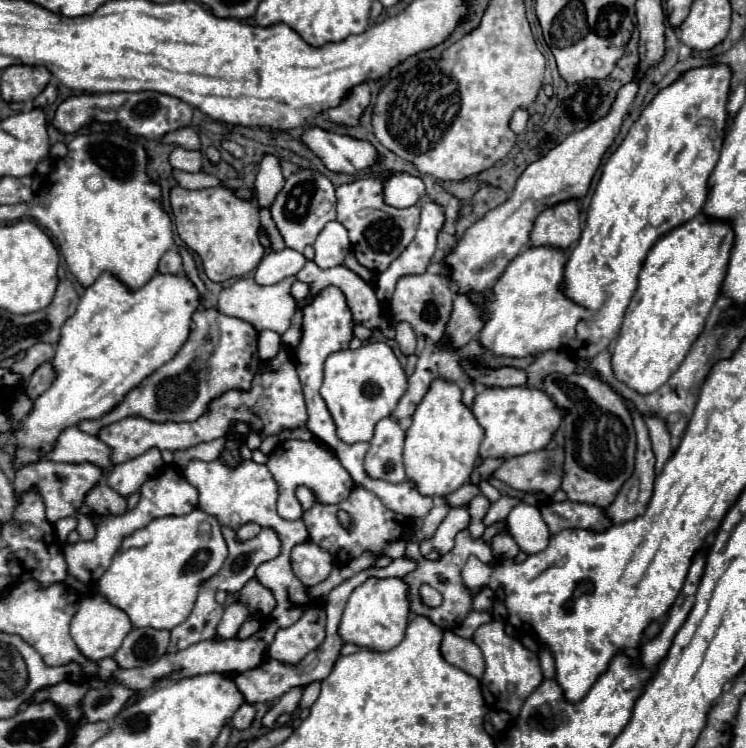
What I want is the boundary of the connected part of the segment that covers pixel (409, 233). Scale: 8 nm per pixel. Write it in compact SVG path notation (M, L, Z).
M362 177L336 189L336 219L348 229L352 253L372 273L382 273L414 239L420 223L420 207L394 209L382 201L382 177Z

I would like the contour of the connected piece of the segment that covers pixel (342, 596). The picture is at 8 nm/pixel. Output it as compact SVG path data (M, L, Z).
M400 557L400 559L394 559L394 561L392 561L390 565L386 565L386 567L370 567L370 569L364 569L364 571L360 571L358 575L354 575L354 577L346 579L344 583L340 583L338 587L334 587L334 589L328 593L328 597L326 597L326 639L324 639L324 643L322 643L318 649L310 651L310 653L308 653L300 663L296 663L296 665L286 665L286 663L280 663L280 661L276 661L276 659L266 659L266 661L260 663L258 667L236 675L236 685L238 685L238 689L244 693L246 701L248 701L248 703L272 701L272 699L282 697L284 693L288 693L288 691L294 689L294 687L304 687L304 685L310 685L312 681L322 681L322 679L326 679L326 677L330 675L330 669L332 669L334 661L340 657L340 647L344 645L342 639L340 639L340 635L338 635L338 625L340 625L342 613L350 597L350 593L352 593L358 585L362 585L366 579L370 579L370 577L378 577L378 579L404 577L406 573L410 573L410 571L414 571L414 569L416 569L416 563L414 563L414 561L410 561L410 559L406 559L406 557Z

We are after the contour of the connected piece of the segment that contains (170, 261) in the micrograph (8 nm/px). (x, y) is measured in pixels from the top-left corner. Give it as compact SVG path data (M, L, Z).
M168 251L168 253L160 259L158 273L170 273L170 275L182 273L182 261L180 261L180 255L178 255L176 251Z

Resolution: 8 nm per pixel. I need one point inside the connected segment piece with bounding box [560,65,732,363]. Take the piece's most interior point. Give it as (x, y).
(657, 179)

